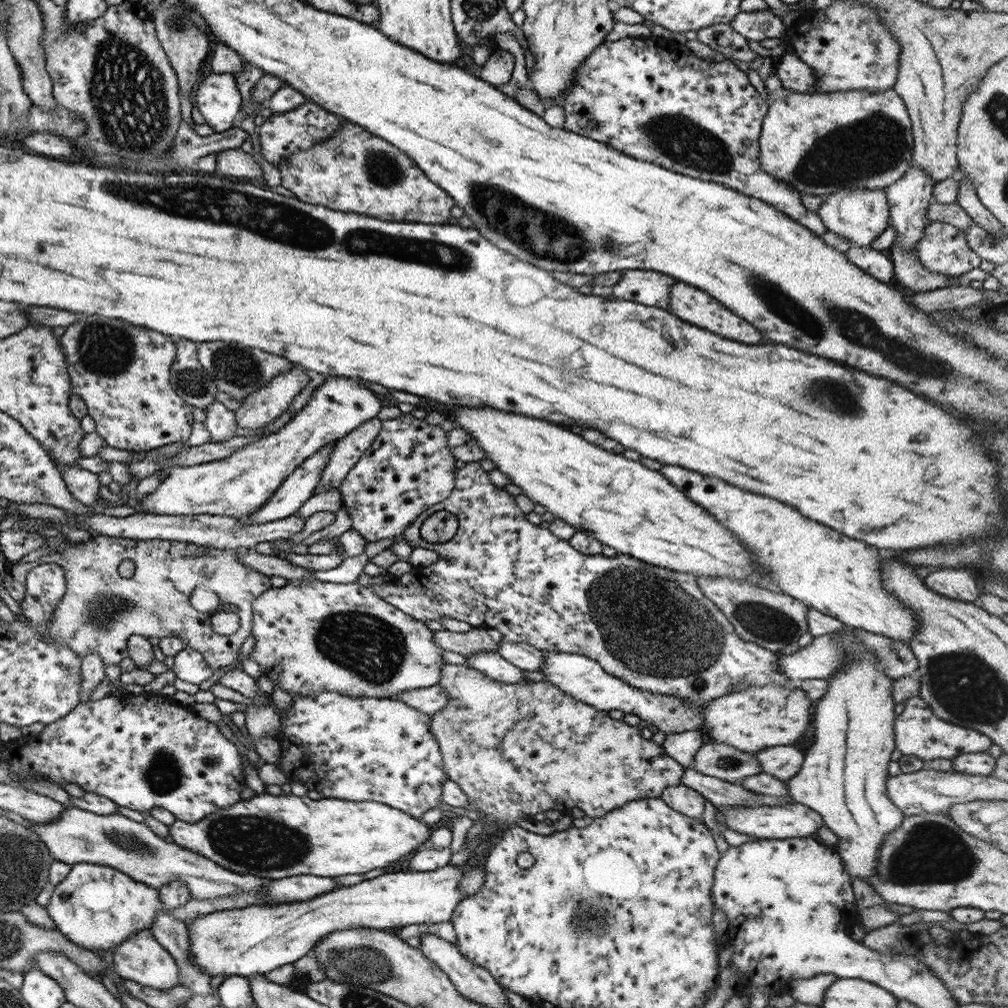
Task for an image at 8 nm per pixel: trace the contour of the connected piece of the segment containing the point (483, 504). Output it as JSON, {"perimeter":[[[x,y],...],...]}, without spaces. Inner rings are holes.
{"perimeter":[[[479,461],[468,462],[456,469],[453,490],[445,499],[421,512],[395,538],[395,541],[405,540],[411,548],[420,546],[437,552],[439,557],[435,562],[413,572],[421,584],[407,584],[405,594],[401,594],[402,589],[393,588],[391,592],[397,596],[387,596],[387,583],[369,586],[375,596],[415,620],[455,618],[473,628],[495,628],[501,634],[500,642],[525,643],[544,652],[586,656],[630,687],[681,697],[690,706],[704,704],[745,687],[765,684],[797,686],[777,670],[777,653],[737,636],[717,606],[701,594],[693,574],[645,564],[625,554],[606,557],[601,553],[584,555],[577,552],[566,540],[559,540],[551,531],[528,522],[516,506],[514,496],[493,485]],[[441,510],[457,517],[455,534],[439,544],[423,540],[419,532],[421,523],[432,512]]]}

